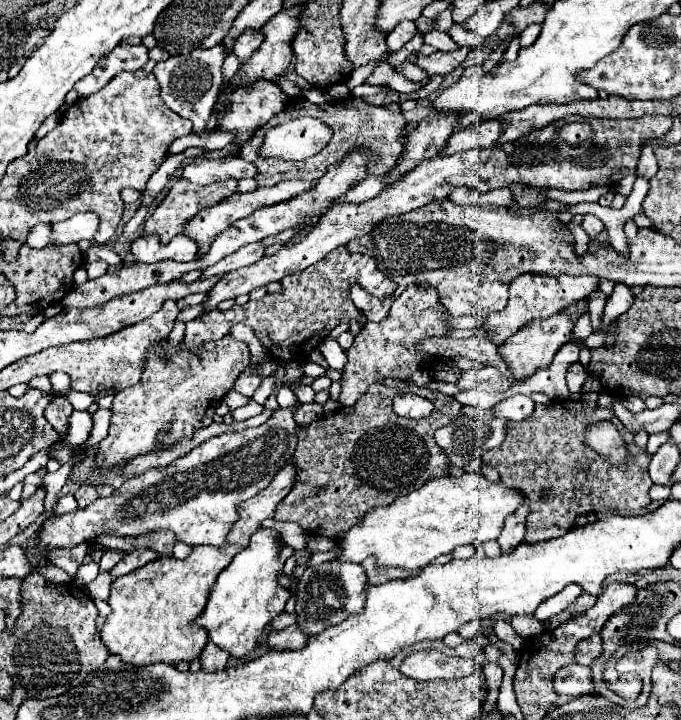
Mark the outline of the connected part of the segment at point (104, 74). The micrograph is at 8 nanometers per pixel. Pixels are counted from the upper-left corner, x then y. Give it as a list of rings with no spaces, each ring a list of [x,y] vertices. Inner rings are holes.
[[[120,45],[112,53],[100,57],[92,73],[82,77],[74,89],[80,97],[88,97],[100,91],[114,75],[122,71],[138,71],[148,61],[148,49],[144,45]]]

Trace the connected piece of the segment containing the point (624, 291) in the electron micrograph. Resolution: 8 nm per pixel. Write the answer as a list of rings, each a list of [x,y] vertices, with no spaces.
[[[618,283],[618,285],[614,287],[614,291],[612,291],[612,295],[610,295],[608,301],[606,301],[606,309],[604,309],[604,327],[608,327],[612,319],[620,317],[626,309],[630,309],[632,301],[634,301],[632,289],[626,287],[626,285],[622,285],[622,283]]]

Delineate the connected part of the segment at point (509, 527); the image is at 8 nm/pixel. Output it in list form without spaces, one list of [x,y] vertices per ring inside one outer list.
[[[525,498],[524,503],[516,510],[516,512],[506,518],[503,530],[497,539],[502,553],[510,552],[523,541],[526,531],[525,518],[529,512],[530,500]]]

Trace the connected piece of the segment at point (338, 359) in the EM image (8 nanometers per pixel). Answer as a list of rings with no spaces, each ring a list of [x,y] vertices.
[[[326,337],[326,339],[318,345],[318,349],[322,351],[322,355],[326,357],[326,361],[328,361],[330,367],[334,367],[334,369],[342,369],[342,367],[344,367],[344,363],[346,363],[346,353],[342,351],[342,347],[338,345],[336,339]]]

